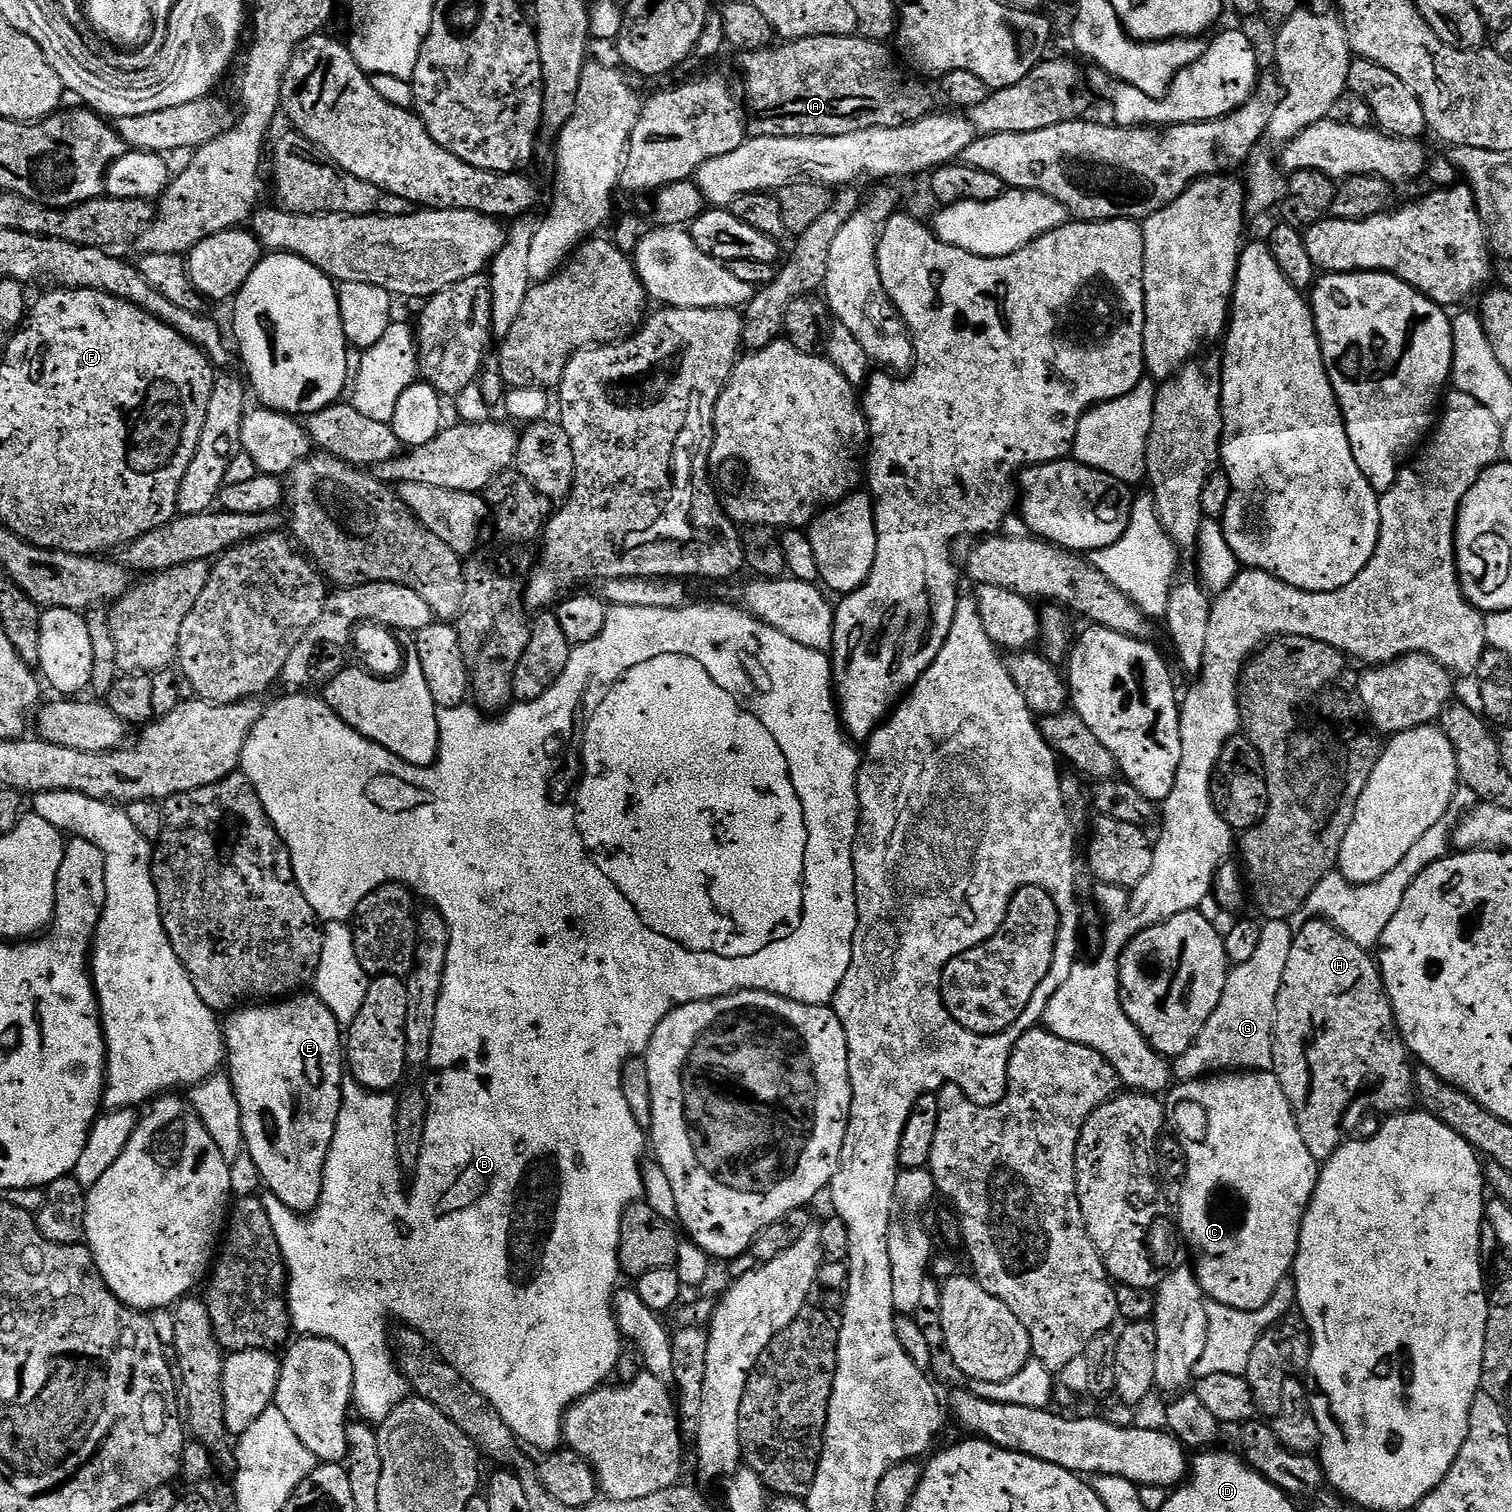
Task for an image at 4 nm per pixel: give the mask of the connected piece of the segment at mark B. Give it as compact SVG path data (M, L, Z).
M688 602L688 603L685 603L685 605L684 605L684 607L683 607L683 608L671 608L671 609L670 609L670 610L654 610L654 609L653 609L653 608L643 608L643 607L642 607L642 606L612 606L612 607L609 607L609 610L608 610L608 617L607 617L607 618L606 618L606 626L602 626L602 634L598 634L598 638L594 638L594 642L586 642L586 643L585 643L585 644L578 644L578 645L575 645L575 647L573 647L573 650L572 650L572 653L571 653L571 654L570 654L570 662L566 662L566 670L562 670L562 678L558 678L558 682L554 682L554 686L550 686L550 690L546 690L546 694L542 694L542 698L538 698L538 699L537 699L537 700L529 700L529 701L527 701L527 702L516 702L516 703L513 703L513 704L512 704L512 705L511 705L511 707L509 707L509 708L508 708L508 709L507 709L507 711L505 711L505 712L504 712L504 713L503 713L503 715L501 715L501 716L500 716L500 717L499 717L499 718L486 718L486 716L485 716L485 713L483 713L483 712L481 712L481 711L480 711L480 709L479 709L479 708L477 708L477 707L475 707L475 706L461 706L461 707L458 707L458 708L442 708L442 709L439 709L439 712L438 712L438 715L439 715L439 717L440 717L440 749L438 749L438 751L437 751L437 752L436 752L436 763L434 763L434 764L431 764L431 766L429 766L429 767L428 767L428 768L419 768L419 767L418 767L418 766L414 766L414 765L413 765L413 764L407 764L407 762L405 762L405 761L404 761L404 760L403 760L403 759L402 759L402 758L398 758L398 757L397 757L397 756L395 756L395 755L394 755L394 754L390 754L390 750L386 750L386 749L385 749L385 748L383 748L383 747L382 747L382 746L378 746L378 742L374 742L374 741L373 741L373 740L371 740L371 739L370 739L370 738L366 738L366 737L365 737L365 736L363 736L363 735L362 735L362 734L358 734L358 733L357 733L357 732L356 732L356 731L355 731L355 730L353 730L353 729L352 729L352 728L351 728L351 727L350 727L350 725L348 725L348 724L347 724L347 723L346 723L346 722L342 722L342 718L338 718L338 714L337 714L337 713L336 713L336 711L334 711L334 710L333 710L333 708L331 708L331 707L330 707L330 706L329 706L329 704L327 704L327 703L326 703L326 702L325 702L325 701L324 701L324 699L322 699L322 698L321 698L321 697L320 697L320 696L319 696L319 695L316 695L316 696L300 696L300 695L304 695L304 694L284 694L284 695L288 695L288 696L284 696L284 697L282 697L282 698L281 698L281 700L276 700L276 701L274 701L274 702L273 702L273 704L272 704L272 705L271 705L271 704L270 704L270 703L269 703L269 704L268 704L268 705L267 705L267 707L265 707L265 710L264 710L264 713L263 713L263 714L262 714L262 718L261 718L261 719L260 719L260 720L259 720L259 722L257 722L257 723L256 723L256 725L255 725L255 726L254 726L254 730L250 730L250 738L246 738L246 746L245 746L245 747L244 747L244 749L243 749L243 750L242 750L242 754L241 754L241 755L240 755L240 768L241 768L241 769L242 769L242 771L243 771L243 773L244 773L244 777L245 777L245 778L246 778L246 779L248 779L248 781L249 781L249 782L251 782L251 784L252 784L252 785L253 785L253 786L254 786L254 790L255 790L255 791L256 791L256 793L257 793L257 794L258 794L258 798L262 798L262 806L263 806L263 807L264 807L264 809L265 809L265 810L266 810L266 814L267 814L267 815L268 815L268 817L269 817L269 818L270 818L270 822L271 822L271 823L272 823L272 824L273 824L273 826L274 826L274 827L276 827L276 829L277 829L277 830L278 830L278 834L279 834L279 835L280 835L280 836L281 836L281 838L283 838L283 839L284 839L284 845L285 845L285 846L287 846L287 847L288 847L288 853L289 853L289 854L290 854L290 858L291 858L291 859L292 859L292 865L293 865L293 866L294 866L294 874L295 874L295 875L296 875L296 881L297 881L297 882L298 882L298 886L299 886L299 887L300 887L300 889L301 889L301 890L302 890L302 894L306 894L306 902L310 902L310 906L314 906L314 910L315 910L315 911L316 911L316 915L317 915L317 916L319 916L319 917L320 917L320 919L321 919L321 921L324 921L324 922L326 922L326 923L325 923L325 924L324 924L324 925L323 925L323 930L324 930L324 941L323 941L323 942L322 942L322 962L318 962L318 970L317 970L317 971L316 971L316 979L315 979L315 981L314 981L314 994L315 994L315 996L317 996L317 998L319 998L319 1000L321 1000L321 1001L322 1001L322 1002L326 1002L326 1010L330 1010L330 1014L334 1014L334 1018L335 1018L335 1019L336 1019L336 1020L337 1020L337 1022L338 1022L338 1023L339 1023L339 1024L340 1024L340 1025L342 1025L342 1026L347 1026L347 1025L349 1025L349 1024L352 1024L352 1023L353 1023L353 1022L354 1022L354 1018L358 1018L358 1010L362 1010L362 1002L366 1002L366 990L367 990L367 989L368 989L368 985L369 985L369 983L370 983L370 978L369 978L369 976L368 976L368 975L367 975L367 974L366 974L366 973L364 973L364 971L363 971L363 970L362 970L362 962L358 962L358 954L354 954L354 938L353 938L353 937L352 937L352 930L351 930L351 927L349 927L349 925L348 925L348 924L347 924L347 923L346 923L346 922L348 922L348 921L351 921L351 919L352 919L352 915L353 915L353 914L354 914L354 913L356 913L356 907L357 907L357 906L358 906L358 902L362 902L362 898L366 898L366 894L370 894L370 890L374 890L374 889L375 889L375 888L377 888L377 887L378 887L378 886L382 886L382 885L383 885L383 884L386 884L386 883L389 883L389 882L391 882L391 883L393 883L393 884L403 884L403 885L405 885L405 886L407 886L407 887L409 887L409 888L411 888L411 889L412 889L412 891L413 891L413 893L415 893L415 895L416 895L416 896L417 896L417 897L419 897L419 899L420 899L420 900L421 900L421 901L424 901L424 900L428 900L428 901L424 901L424 902L427 902L427 903L428 903L428 904L429 904L429 905L431 905L431 907L433 907L433 908L435 908L435 909L436 909L436 911L438 911L438 912L440 912L440 913L441 913L441 914L442 914L442 918L443 918L443 919L444 919L444 921L445 921L445 922L446 922L446 926L447 926L447 927L448 927L448 949L447 949L447 950L446 950L446 970L445 970L445 971L444 971L444 973L443 973L443 974L442 974L442 990L441 990L441 991L440 991L440 993L439 993L439 994L438 994L438 1011L437 1011L437 1013L436 1013L436 1017L435 1017L435 1018L434 1018L434 1038L433 1038L433 1039L432 1039L432 1041L431 1041L431 1042L430 1042L430 1058L429 1058L429 1059L428 1059L428 1063L427 1063L427 1067L428 1067L428 1068L429 1068L429 1069L431 1069L431 1068L433 1068L433 1070L434 1070L434 1071L436 1071L436 1072L432 1072L432 1073L430 1073L430 1074L429 1074L429 1076L428 1076L428 1088L427 1088L427 1087L426 1087L426 1095L427 1095L427 1097L428 1097L428 1117L427 1117L427 1118L426 1118L426 1130L425 1130L425 1131L424 1131L424 1145L423 1145L423 1146L422 1146L422 1158L421 1158L421 1159L420 1159L420 1161L419 1161L419 1162L418 1162L418 1166L417 1166L417 1167L416 1167L416 1171L415 1171L415 1173L414 1173L414 1179L416 1179L416 1180L417 1180L417 1182L418 1182L418 1184L417 1184L417 1186L416 1186L416 1193L414 1193L414 1194L413 1194L413 1196L412 1196L412 1197L410 1197L410 1198L409 1198L409 1200L408 1200L408 1196L407 1196L407 1194L406 1194L406 1193L404 1193L404 1184L403 1184L403 1182L402 1182L402 1181L400 1181L400 1179L402 1179L402 1173L401 1173L401 1170L400 1170L400 1163L399 1163L399 1162L397 1162L397 1160L396 1160L396 1102L397 1102L397 1097L396 1097L396 1096L395 1096L395 1095L392 1095L392 1094L385 1094L385 1093L383 1093L383 1092L369 1092L369 1091L368 1091L368 1089L367 1089L367 1088L363 1088L363 1086L362 1086L362 1085L361 1085L361 1084L358 1084L358 1083L355 1083L355 1082L348 1082L348 1083L345 1083L345 1086L344 1086L344 1101L343 1101L343 1102L342 1102L342 1106L341 1106L341 1107L340 1107L340 1113L339 1113L339 1114L338 1114L338 1126L337 1126L337 1127L336 1127L336 1129L335 1129L335 1130L334 1130L334 1142L333 1142L333 1143L332 1143L332 1145L331 1145L331 1146L330 1146L330 1154L329 1154L329 1155L328 1155L328 1157L327 1157L327 1158L326 1158L326 1166L325 1166L325 1167L324 1167L324 1185L323 1185L323 1186L322 1186L322 1194L321 1194L321 1195L320 1195L320 1205L319 1205L319 1206L317 1206L317 1208L316 1208L316 1210L315 1210L315 1212L313 1212L313 1213L311 1213L311 1215L309 1215L309 1216L308 1216L308 1217L307 1217L307 1218L305 1218L305 1217L304 1217L304 1216L303 1216L303 1215L301 1215L301 1213L298 1213L298 1212L295 1212L295 1211L294 1211L294 1210L290 1210L290 1209L289 1209L289 1208L287 1208L287 1206L286 1206L286 1205L285 1205L285 1204L284 1204L284 1203L283 1203L283 1202L282 1202L282 1201L280 1201L280 1199L278 1199L278 1197L277 1197L277 1196L273 1196L273 1195L271 1195L271 1194L268 1194L268 1195L265 1195L265 1196L264 1196L264 1197L263 1197L263 1201L264 1201L264 1207L265 1207L265 1208L267 1208L267 1210L268 1210L268 1213L269 1213L269 1214L270 1214L270 1226L274 1226L274 1234L275 1234L275 1235L276 1235L276 1237L277 1237L277 1238L278 1238L278 1246L279 1246L279 1247L280 1247L280 1249L281 1249L281 1250L282 1250L282 1254L283 1254L283 1255L284 1255L284 1264L285 1264L285 1265L286 1265L286 1267L287 1267L287 1268L288 1268L288 1313L290 1313L290 1315L292 1315L292 1327L293 1327L293 1329L295 1329L295 1331L296 1331L296 1332L297 1332L297 1333L298 1333L298 1334L299 1334L299 1335L303 1335L303 1336L314 1336L314 1337L322 1337L322 1338L326 1338L326 1339L327 1339L327 1340L333 1340L333 1341L334 1341L334 1342L338 1342L338 1346L342 1346L342 1350L346 1350L346 1354L350 1354L350 1362L351 1362L351 1363L352 1363L352 1365L353 1365L353 1366L354 1366L354 1386L353 1386L353 1387L352 1387L352 1403L353 1403L353 1405L354 1405L354 1408L355 1408L355 1411L357 1411L357 1410L358 1410L358 1411L360 1411L360 1416L359 1416L359 1419L360 1419L360 1420L361 1420L361 1421L364 1421L364 1422L379 1422L379 1421L381 1421L381 1420L384 1420L384 1419L385 1419L385 1418L386 1418L386 1417L387 1417L387 1416L389 1416L389 1415L390 1415L390 1414L391 1414L391 1412L393 1412L393 1410L395 1410L395 1408L397 1408L397 1407L398 1407L398 1405L400 1405L400 1404L401 1404L401 1403L402 1403L402 1401L403 1401L403 1400L406 1400L406 1399L409 1399L409 1396L410 1396L410 1385L409 1385L409 1382L408 1382L408 1380L407 1380L407 1378L405 1378L405 1376L404 1376L404 1374L403 1374L403 1372L401 1372L401 1371L400 1371L400 1369L399 1369L399 1367L398 1367L398 1365L397 1365L397 1363L396 1363L396 1357L395 1357L395 1355L394 1355L394 1348L393 1348L393 1345L392 1345L392 1344L391 1344L391 1343L390 1343L390 1332L389 1332L389 1336L388 1336L388 1319L392 1319L392 1320L401 1320L401 1321L400 1321L400 1322L399 1322L399 1323L400 1323L400 1324L401 1324L401 1325L404 1325L404 1326L407 1326L407 1327L409 1327L409 1328L415 1328L415 1329L416 1329L416 1331L418 1331L418 1332L421 1332L421 1333L422 1333L422 1334L423 1334L423 1335L424 1335L424 1336L425 1336L425 1337L426 1337L426 1338L427 1338L427 1340L428 1340L428 1342L429 1342L429 1345L431 1345L431 1347L432 1347L432 1348L433 1348L433 1349L435 1349L435 1351L436 1351L436 1352L437 1352L437 1353L439 1353L439 1355L441 1355L441 1356L443 1356L443 1357L444 1357L444 1360L445 1360L445 1361L446 1361L446 1363L448 1363L448 1364L449 1364L449 1365L450 1365L450 1366L454 1366L454 1370L458 1370L458 1374L462 1374L462 1378L466 1378L466 1382L470 1382L470 1386L474 1386L474 1390L478 1390L478 1394L482 1394L482 1395L483 1395L483 1396L485 1396L485 1398L486 1398L486 1399L487 1399L487 1400L488 1400L488 1401L490 1401L490 1402L491 1402L491 1404L492 1404L492 1405L493 1405L493 1406L494 1406L494 1410L498 1410L498 1414L502 1414L502 1418L503 1418L503 1419L504 1419L504 1421L505 1421L505 1422L506 1422L506 1423L507 1423L507 1424L511 1424L511 1426L512 1426L512 1433L513 1433L513 1434L515 1434L515 1435L516 1435L516 1439L517 1439L517 1440L519 1440L519 1441L521 1441L521 1442L523 1442L523 1443L524 1443L524 1444L525 1444L525 1445L527 1445L527 1447L528 1447L528 1444L529 1444L529 1446L530 1446L530 1447L532 1447L532 1448L541 1448L541 1450L542 1450L542 1451L541 1451L541 1453L544 1453L544 1454L547 1454L547 1453L549 1453L549 1452L555 1452L555 1451L557 1451L557 1449L559 1449L559 1448L560 1448L560 1447L561 1447L561 1444L562 1444L562 1425L563 1425L563 1423L564 1423L564 1414L565 1414L565 1412L567 1412L567 1410L568 1410L568 1407L569 1407L569 1406L570 1406L570 1405L572 1405L572 1404L575 1404L575 1403L576 1403L576 1401L577 1401L577 1400L581 1400L581 1399L582 1399L582 1398L583 1398L583 1397L584 1397L584 1396L585 1396L585 1395L586 1395L586 1394L590 1394L590 1393L591 1393L591 1392L592 1392L592 1391L594 1391L594 1389L596 1389L596 1388L598 1388L598 1387L601 1387L601 1385L603 1385L603 1384L604 1384L604 1383L605 1383L605 1381L607 1381L607 1380L604 1380L604 1379L606 1379L606 1378L607 1378L607 1376L609 1376L609 1377L611 1377L611 1376L612 1376L612 1375L613 1375L613 1373L615 1373L615 1371L616 1371L616 1363L617 1363L617 1362L618 1362L618 1358L619 1358L619 1357L620 1357L620 1353L621 1353L621 1351L622 1351L622 1337L621 1337L621 1335L620 1335L620 1327L619 1327L619 1326L617 1326L617 1325L616 1325L616 1314L615 1314L615 1311L614 1311L614 1293L615 1293L615 1292L616 1292L616 1291L617 1291L617 1288L618 1288L618 1283L617 1283L617 1284L616 1284L616 1279L618 1279L618 1278L619 1278L619 1276L622 1276L622 1269L621 1269L621 1267L620 1267L620 1223L621 1223L621 1222L622 1222L622 1214L623 1214L623 1213L624 1213L624 1211L626 1211L626 1210L627 1210L627 1209L628 1209L628 1208L629 1208L629 1207L630 1207L630 1205L631 1205L631 1204L634 1204L634 1203L637 1203L637 1201L639 1201L639 1200L640 1200L640 1199L641 1199L641 1197L643 1197L643 1195L644 1195L644 1183L643 1183L643 1182L642 1182L642 1178L641 1178L641 1177L640 1177L640 1170L641 1170L641 1167L642 1167L642 1157L643 1157L643 1156L644 1156L644 1155L645 1155L645 1153L644 1153L644 1154L643 1154L643 1152L644 1152L644 1148L645 1148L645 1152L646 1152L646 1132L645 1132L645 1129L643 1129L643 1128L640 1128L640 1127L639 1127L639 1126L638 1126L638 1122L634 1122L634 1114L630 1114L630 1106L629 1106L629 1104L628 1104L628 1103L626 1103L626 1097L624 1097L624 1095L623 1095L623 1094L622 1094L622 1078L621 1078L621 1077L620 1077L620 1071L621 1071L621 1070L622 1070L622 1066L623 1066L623 1065L624 1065L624 1063L626 1063L626 1062L627 1062L627 1060L631 1060L631 1059L633 1059L633 1058L640 1058L640 1057L643 1057L643 1056L644 1056L644 1055L645 1055L645 1053L647 1053L647 1051L648 1051L648 1043L649 1043L649 1042L650 1042L650 1038L651 1038L651 1037L652 1037L652 1035L653 1035L653 1034L654 1034L654 1030L655 1030L655 1029L656 1029L656 1027L658 1027L658 1026L659 1026L659 1025L660 1025L660 1023L661 1023L661 1022L662 1022L662 1018L666 1018L666 1017L667 1017L667 1016L669 1016L669 1015L670 1015L670 1013L671 1013L671 1012L672 1012L672 1009L674 1009L674 1008L678 1008L678 1007L680 1007L680 1005L682 1005L682 1004L689 1004L689 1003L690 1003L690 1002L694 1002L694 1001L695 1001L695 1000L713 1000L713 999L714 999L714 998L718 998L718 997L719 997L719 996L728 996L728 995L729 995L729 994L731 994L731 993L732 993L732 992L769 992L769 993L770 993L770 994L774 994L774 995L775 995L775 996L781 996L781 997L782 997L782 998L786 998L786 999L787 999L787 1000L793 1000L793 1001L794 1001L794 1002L798 1002L798 1003L799 1003L799 1004L822 1004L822 1005L825 1005L825 1006L828 1006L828 1005L831 1005L831 1004L832 1004L832 1003L833 1003L833 1001L835 1001L835 998L836 998L836 991L837 991L837 990L838 990L838 986L839 986L839 985L840 985L840 983L841 983L841 982L842 982L842 978L846 978L846 970L850 970L850 962L851 962L851 961L852 961L852 936L853 936L853 935L854 935L854 934L855 934L855 932L856 932L856 923L857 923L857 922L858 922L858 906L857 906L857 905L856 905L856 875L855 875L855 874L854 874L854 862L853 862L853 861L852 861L852 847L853 847L853 846L854 846L854 842L855 842L855 841L856 841L856 827L857 827L857 826L858 826L858 822L859 822L859 821L860 821L860 803L859 803L859 802L858 802L858 790L857 790L857 789L856 789L856 776L857 776L857 774L859 774L859 773L860 773L860 762L861 762L861 759L862 759L862 756L861 756L861 753L860 753L860 752L859 752L859 751L858 751L858 748L857 748L857 745L856 745L856 744L855 744L855 743L853 743L853 741L852 741L852 740L851 740L851 739L849 739L849 737L848 737L848 736L847 736L847 735L846 735L846 733L845 733L845 731L844 731L844 729L843 729L843 727L842 727L842 725L841 725L841 723L840 723L840 717L839 717L839 715L838 715L838 705L837 705L837 702L836 702L836 698L835 698L835 695L834 695L834 685L833 685L833 683L832 683L832 661L831 661L831 659L830 659L830 656L829 656L829 653L828 653L828 652L819 652L819 651L818 651L818 650L810 650L810 646L802 646L802 642L794 642L794 638L786 638L786 634L782 634L782 630L774 630L774 626L770 626L770 625L769 625L769 624L767 624L767 623L766 623L766 622L762 622L762 621L761 621L761 620L756 620L756 619L754 619L754 617L753 617L753 616L751 616L751 614L749 614L749 612L746 612L746 611L744 611L744 609L743 609L743 608L741 608L741 607L739 607L739 606L733 606L733 608L731 608L731 606L730 606L730 605L728 605L728 604L692 604L692 602Z

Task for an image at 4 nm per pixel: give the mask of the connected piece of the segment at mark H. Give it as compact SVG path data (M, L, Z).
M1308 918L1303 922L1305 924L1301 928L1295 929L1290 946L1290 958L1286 958L1286 970L1282 974L1282 982L1276 999L1276 1033L1272 1039L1274 1054L1272 1055L1271 1071L1275 1072L1282 1090L1290 1102L1296 1125L1302 1134L1302 1142L1306 1142L1306 1150L1310 1150L1310 1154L1316 1161L1323 1162L1331 1158L1336 1153L1336 1149L1349 1139L1348 1128L1354 1127L1359 1120L1366 1119L1371 1112L1395 1114L1409 1111L1416 1100L1416 1082L1414 1064L1410 1059L1408 1048L1404 1045L1403 1038L1400 1037L1400 1030L1396 1026L1396 1016L1392 1012L1392 1003L1388 1000L1388 994L1384 991L1384 981L1380 978L1377 961L1373 957L1371 960L1368 957L1371 955L1365 949L1350 942L1350 938L1346 938L1328 921Z

